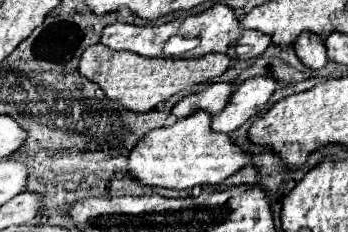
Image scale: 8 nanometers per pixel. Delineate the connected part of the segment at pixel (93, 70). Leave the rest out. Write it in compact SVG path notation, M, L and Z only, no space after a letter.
M93 44L89 46L83 56L81 56L81 62L79 62L79 72L83 76L87 76L89 80L97 82L103 90L105 90L105 96L113 98L113 100L119 100L125 108L129 110L135 110L135 112L147 112L147 110L153 110L159 102L165 102L167 98L171 98L173 94L181 92L181 90L187 90L191 88L193 84L197 82L209 82L215 78L215 66L209 66L209 62L225 62L225 70L231 66L231 56L225 56L221 52L213 52L209 56L201 56L201 58L145 58L145 56L139 56L139 54L133 54L133 52L117 52L117 50L111 50L107 48L105 44Z

